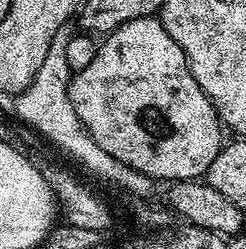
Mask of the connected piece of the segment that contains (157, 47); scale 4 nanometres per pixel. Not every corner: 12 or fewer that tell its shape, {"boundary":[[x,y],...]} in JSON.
{"boundary":[[156,16],[73,73],[98,148],[153,180],[203,179],[216,109]]}

